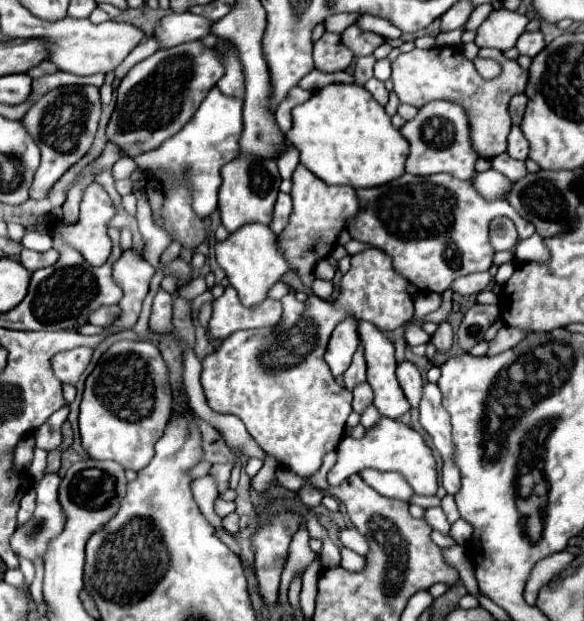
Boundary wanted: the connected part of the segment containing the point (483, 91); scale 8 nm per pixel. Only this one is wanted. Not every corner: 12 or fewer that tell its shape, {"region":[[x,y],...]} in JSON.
{"region":[[455,47],[413,49],[393,61],[401,103],[465,107],[479,157],[507,149],[509,99],[527,71],[497,49],[483,79]]}

